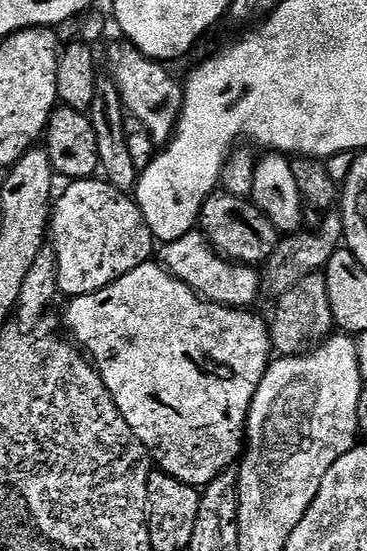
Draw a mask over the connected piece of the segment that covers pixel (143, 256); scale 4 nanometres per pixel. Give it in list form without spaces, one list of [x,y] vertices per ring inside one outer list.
[[[99,177],[77,179],[66,184],[63,196],[53,203],[53,214],[49,228],[49,239],[56,251],[57,277],[59,291],[67,297],[92,295],[105,289],[114,279],[120,279],[125,273],[137,269],[148,262],[153,255],[151,243],[153,236],[139,204],[126,191],[119,191],[112,183]]]

